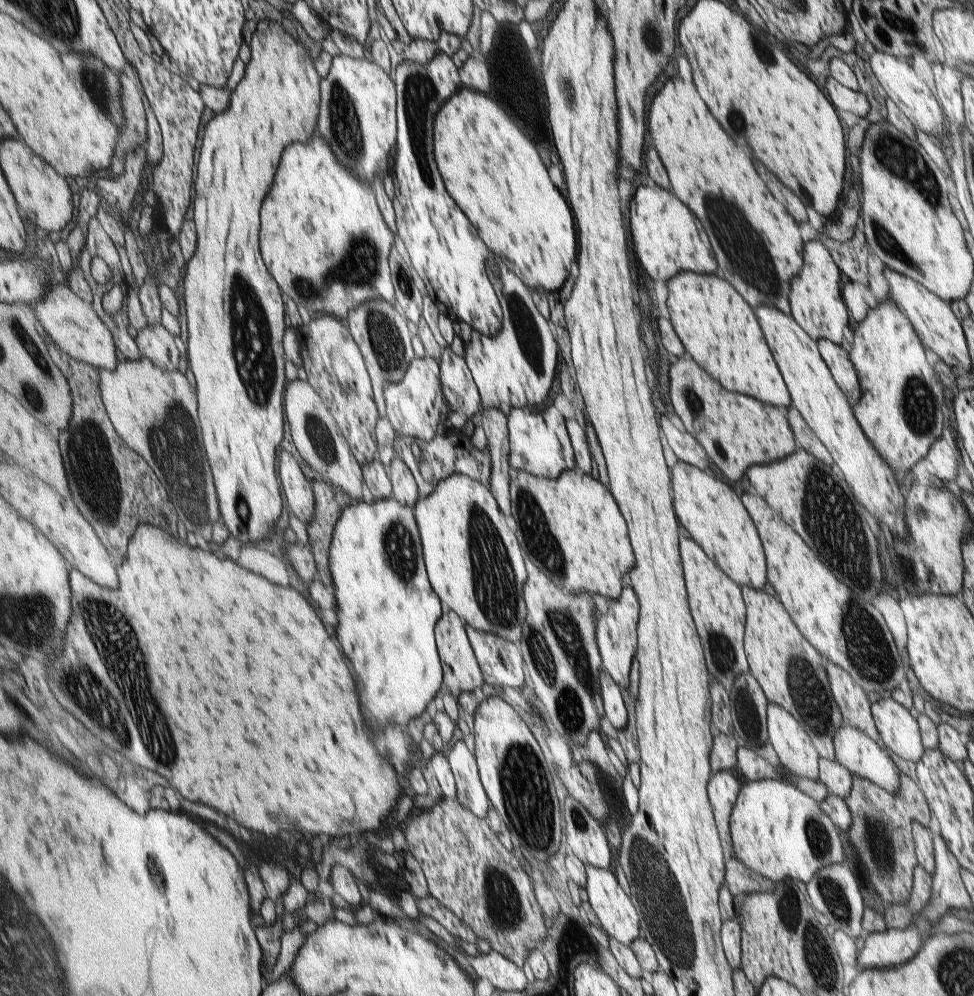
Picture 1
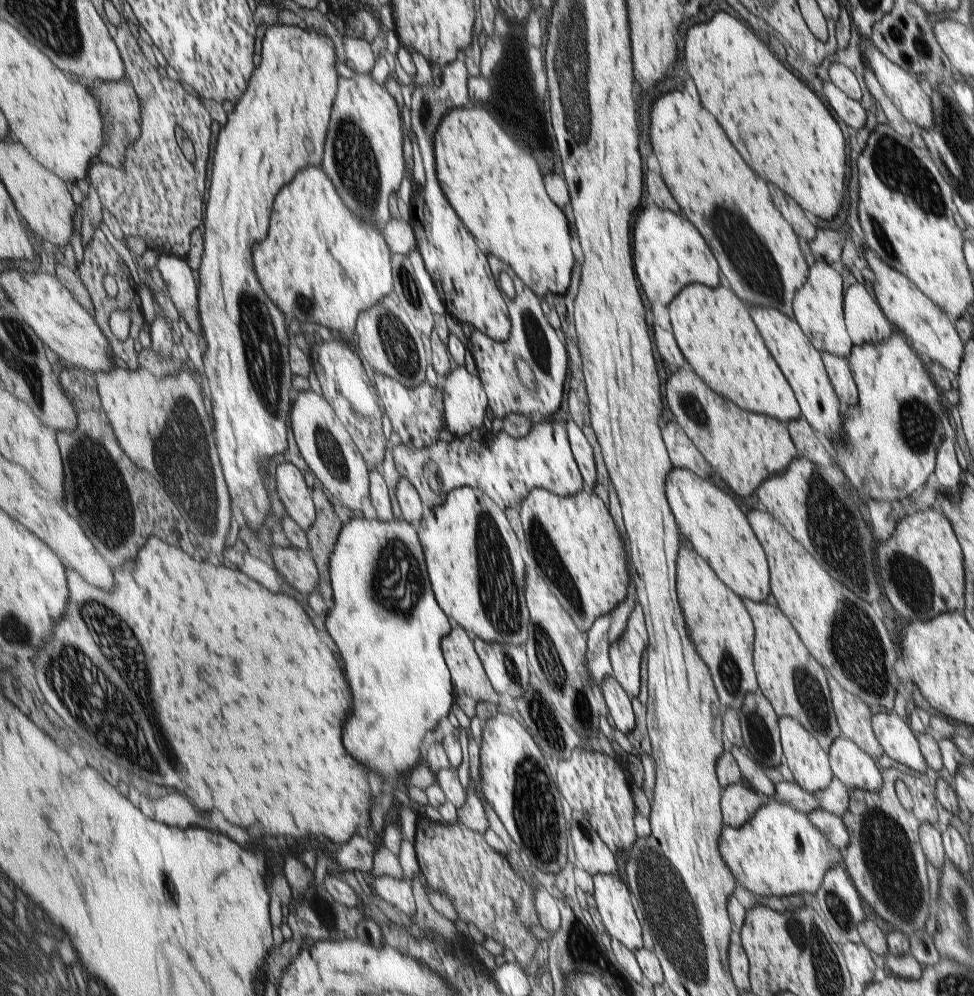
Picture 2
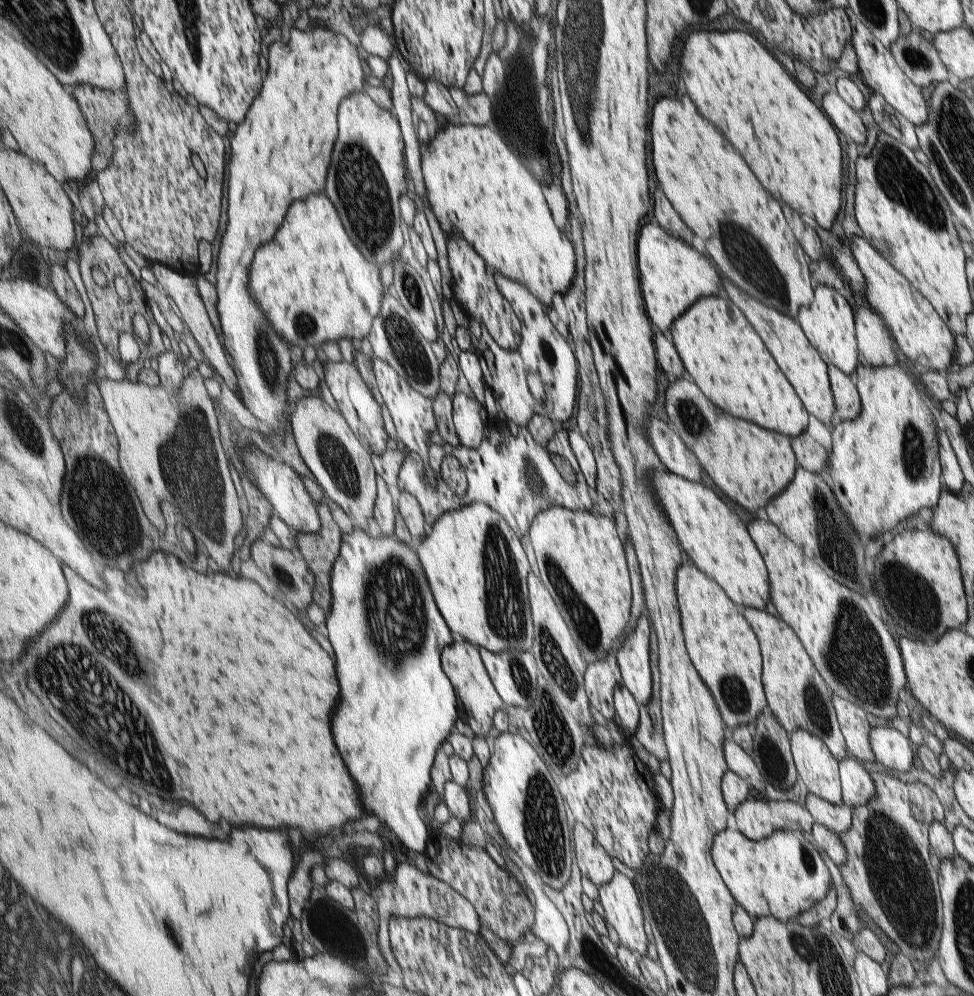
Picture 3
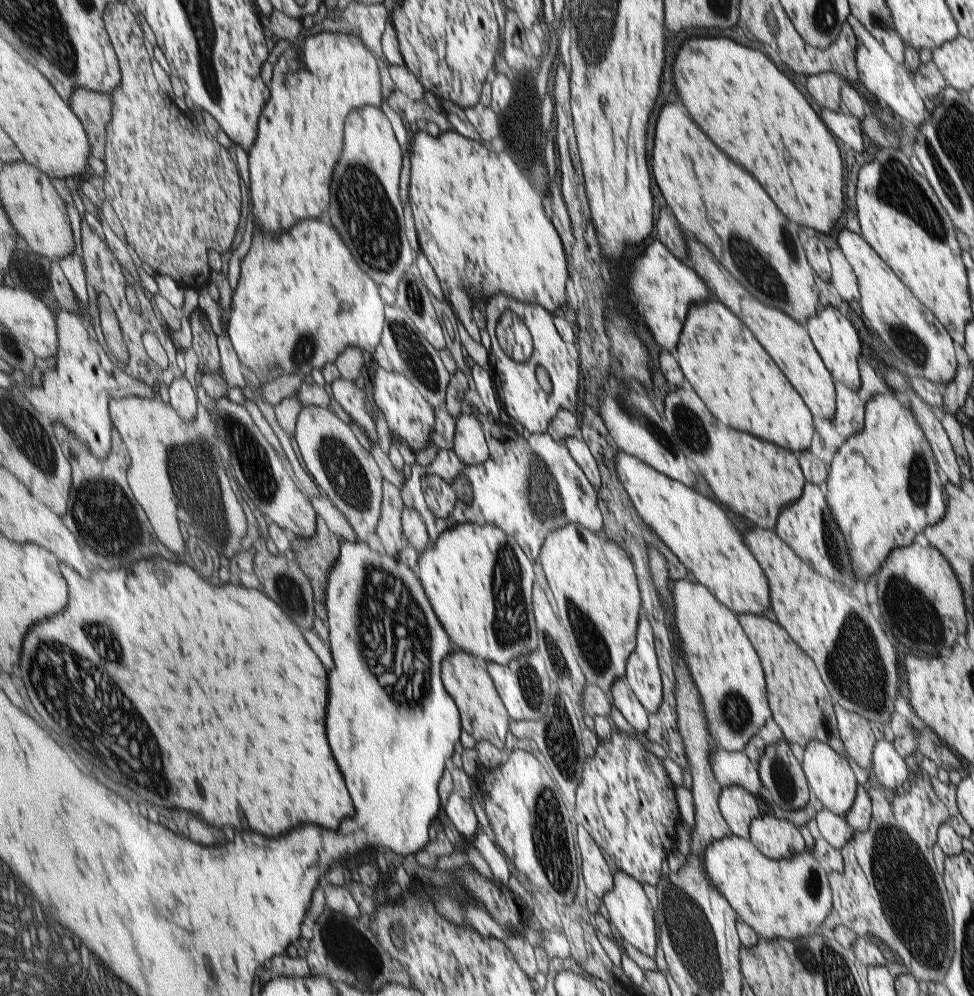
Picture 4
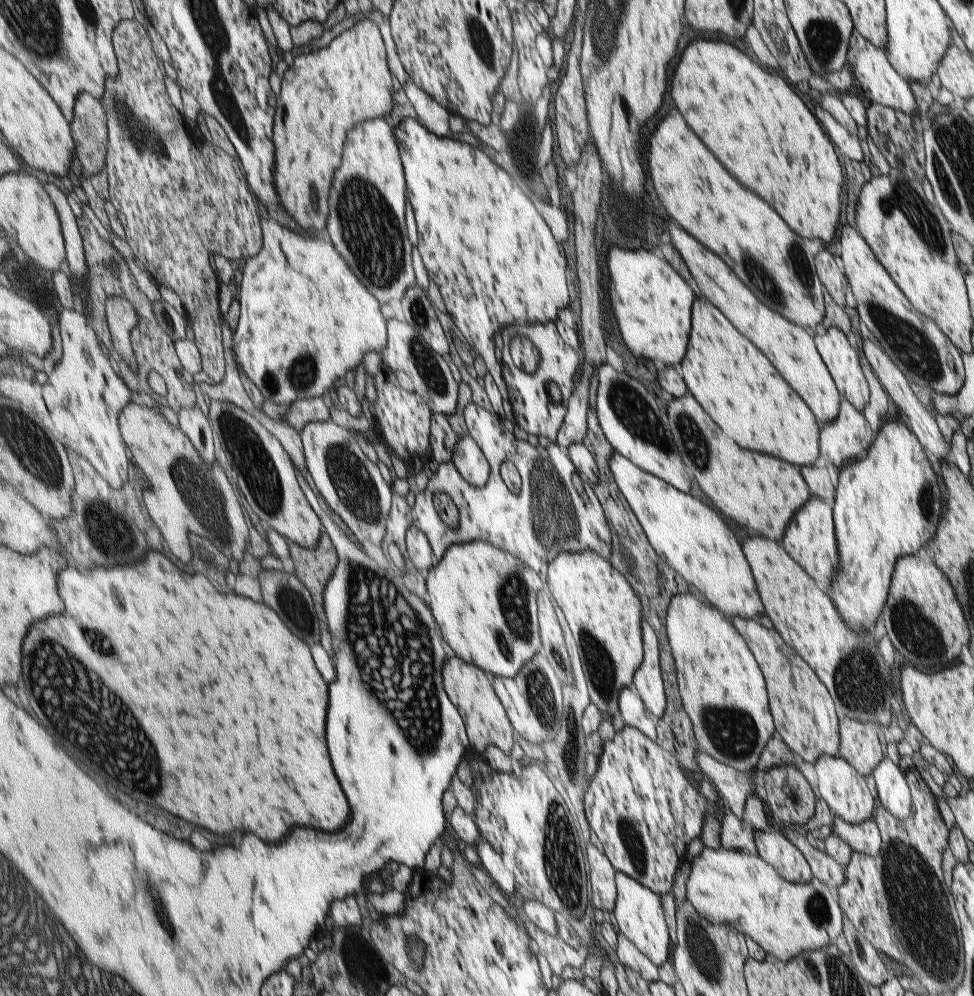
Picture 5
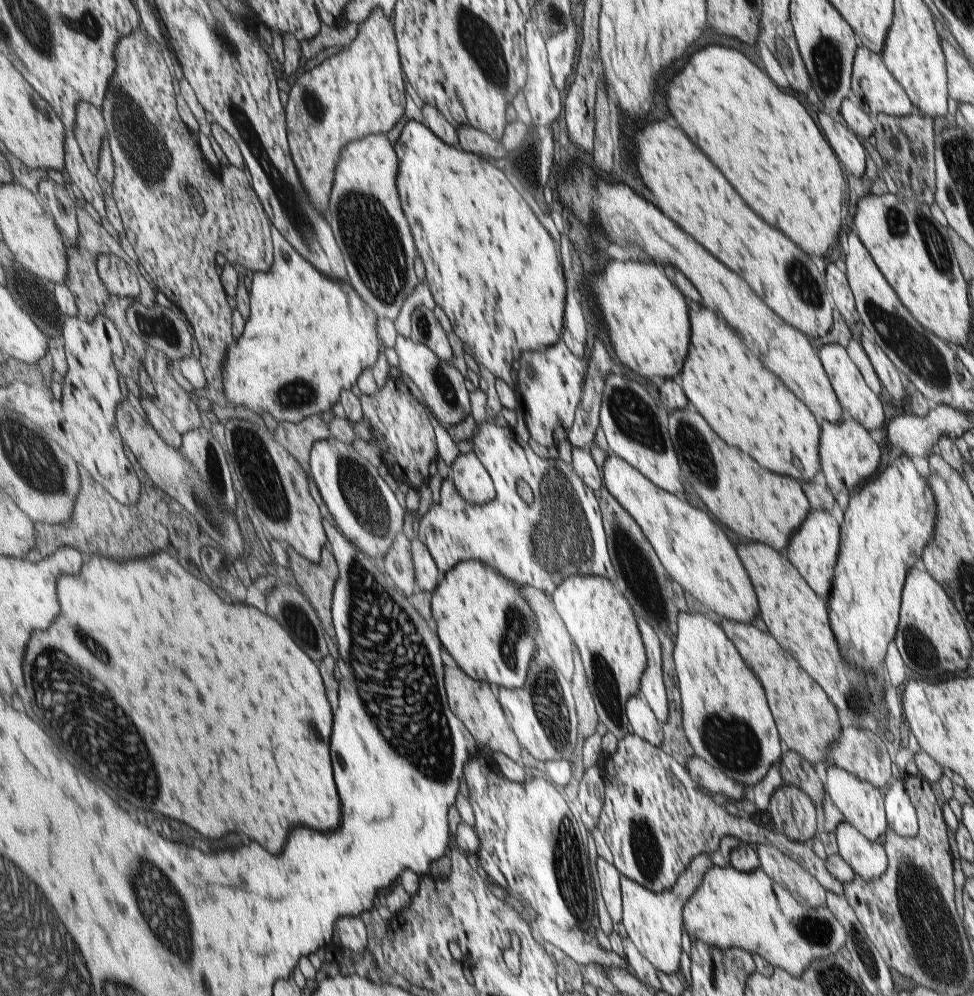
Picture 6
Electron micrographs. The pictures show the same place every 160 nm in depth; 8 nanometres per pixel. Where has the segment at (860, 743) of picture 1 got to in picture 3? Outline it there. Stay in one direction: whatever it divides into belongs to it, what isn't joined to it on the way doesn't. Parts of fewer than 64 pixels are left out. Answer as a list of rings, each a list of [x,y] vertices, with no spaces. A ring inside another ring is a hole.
[[[841,759],[838,761],[842,802],[850,810],[856,806],[865,806],[875,794],[874,782],[855,760]]]

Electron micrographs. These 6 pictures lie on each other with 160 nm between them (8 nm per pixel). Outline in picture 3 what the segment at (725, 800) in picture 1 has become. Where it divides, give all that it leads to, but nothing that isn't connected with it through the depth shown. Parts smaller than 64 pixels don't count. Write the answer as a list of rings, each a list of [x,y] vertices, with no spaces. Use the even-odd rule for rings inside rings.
[[[751,799],[742,802],[730,817],[731,826],[750,841],[767,838],[773,831],[810,831],[814,820],[805,807],[801,808],[794,802],[775,802]]]

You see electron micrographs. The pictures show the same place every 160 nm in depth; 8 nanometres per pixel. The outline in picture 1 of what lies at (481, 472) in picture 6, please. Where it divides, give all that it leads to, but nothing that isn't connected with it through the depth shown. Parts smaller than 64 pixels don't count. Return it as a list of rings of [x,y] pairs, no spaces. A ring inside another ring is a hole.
[[[446,347],[439,363],[442,389],[450,411],[463,412],[469,418],[481,413],[482,396],[466,357],[461,358]]]

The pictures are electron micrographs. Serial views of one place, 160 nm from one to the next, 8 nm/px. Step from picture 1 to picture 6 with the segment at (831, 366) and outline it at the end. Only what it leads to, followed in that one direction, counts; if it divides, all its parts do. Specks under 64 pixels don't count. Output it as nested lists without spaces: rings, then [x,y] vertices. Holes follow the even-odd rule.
[[[843,417],[838,423],[826,420],[819,422],[819,462],[821,462],[821,481],[829,489],[833,498],[847,496],[859,482],[867,480],[877,472],[879,448],[873,436],[855,419]]]

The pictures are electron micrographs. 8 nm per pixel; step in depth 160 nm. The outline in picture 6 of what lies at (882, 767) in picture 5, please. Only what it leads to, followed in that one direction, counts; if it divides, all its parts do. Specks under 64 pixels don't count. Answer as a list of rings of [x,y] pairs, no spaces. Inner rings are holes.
[[[901,778],[892,779],[886,785],[883,795],[883,808],[886,824],[897,836],[913,838],[918,832],[916,811],[911,806]]]

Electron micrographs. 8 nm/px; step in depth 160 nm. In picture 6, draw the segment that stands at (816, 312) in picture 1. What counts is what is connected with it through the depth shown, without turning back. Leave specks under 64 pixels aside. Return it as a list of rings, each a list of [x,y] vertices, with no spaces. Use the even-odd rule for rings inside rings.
[[[836,344],[823,345],[819,349],[817,358],[821,360],[821,366],[825,368],[825,374],[839,401],[843,417],[855,419],[868,432],[874,431],[875,428],[881,428],[885,424],[885,416],[883,416],[883,410],[881,410],[881,402],[879,402],[879,398],[865,384],[863,377],[859,373],[859,370],[857,370],[857,367],[851,362],[846,350]]]

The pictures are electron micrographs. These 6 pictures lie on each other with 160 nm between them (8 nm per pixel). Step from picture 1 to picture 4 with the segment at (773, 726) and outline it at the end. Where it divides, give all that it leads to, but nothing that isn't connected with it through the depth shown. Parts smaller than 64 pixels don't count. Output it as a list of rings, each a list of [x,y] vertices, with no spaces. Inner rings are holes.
[[[811,741],[803,749],[801,768],[810,793],[813,793],[823,808],[834,815],[843,817],[851,808],[856,795],[857,781],[847,763],[847,758],[839,756],[828,744]]]

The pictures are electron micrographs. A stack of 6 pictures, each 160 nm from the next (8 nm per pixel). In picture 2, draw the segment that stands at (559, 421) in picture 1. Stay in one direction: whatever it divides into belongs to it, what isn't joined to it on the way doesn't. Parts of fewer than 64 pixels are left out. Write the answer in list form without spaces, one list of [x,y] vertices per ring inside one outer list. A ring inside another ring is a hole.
[[[563,422],[534,424],[528,437],[515,440],[507,431],[496,433],[489,442],[457,437],[450,442],[437,440],[433,446],[417,450],[406,444],[391,445],[391,456],[400,476],[408,478],[423,504],[423,518],[432,508],[442,505],[446,496],[461,487],[481,489],[504,511],[520,510],[522,502],[533,489],[547,489],[556,495],[568,497],[582,490],[581,475],[575,466],[575,455],[570,443],[567,425]]]

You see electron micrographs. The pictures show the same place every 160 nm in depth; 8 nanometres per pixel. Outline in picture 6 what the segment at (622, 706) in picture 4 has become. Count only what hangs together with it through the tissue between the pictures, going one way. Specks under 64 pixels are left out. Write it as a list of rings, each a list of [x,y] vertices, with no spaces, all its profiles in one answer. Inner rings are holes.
[[[634,695],[627,698],[625,708],[627,708],[627,720],[631,732],[639,738],[645,739],[654,747],[660,746],[662,743],[661,727],[647,702],[640,696]]]

